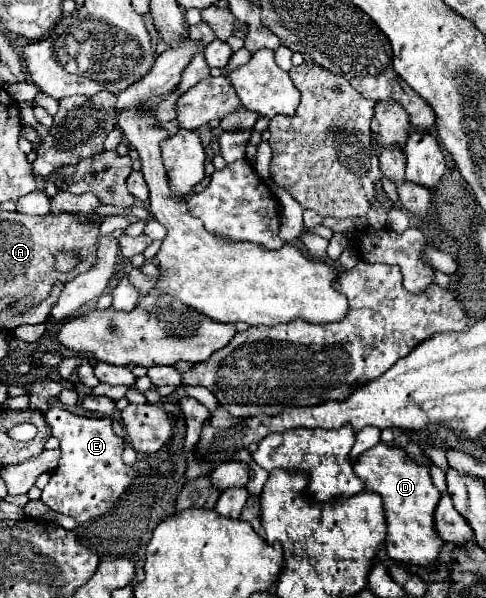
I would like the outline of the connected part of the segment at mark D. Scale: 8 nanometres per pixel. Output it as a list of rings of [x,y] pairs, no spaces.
[[[379,442],[375,448],[361,454],[359,460],[355,460],[355,474],[363,480],[365,488],[375,490],[383,498],[383,510],[387,520],[385,548],[389,558],[405,564],[435,564],[443,542],[437,536],[433,524],[433,512],[439,502],[439,490],[431,482],[429,468],[417,464],[405,452],[405,448],[387,446]]]

